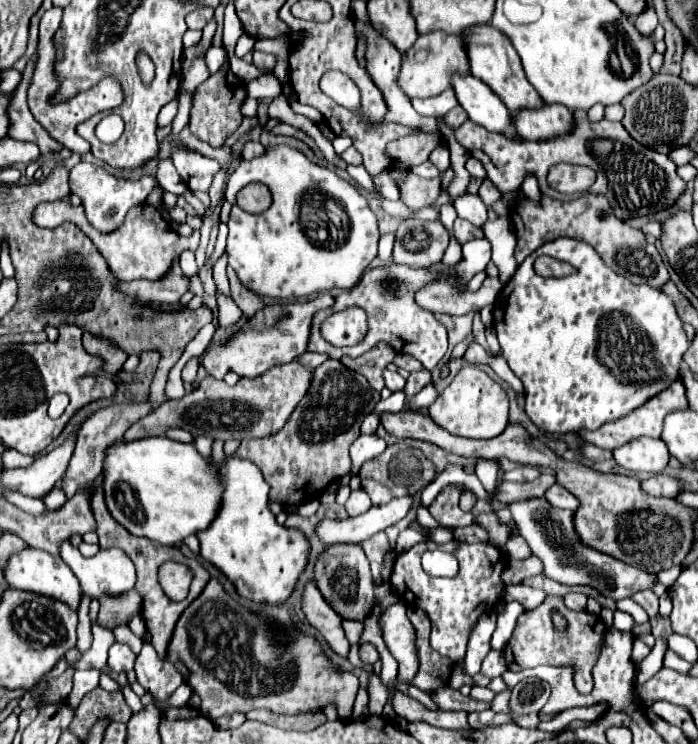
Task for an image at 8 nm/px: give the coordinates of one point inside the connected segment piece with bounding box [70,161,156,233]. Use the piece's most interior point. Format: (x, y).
(101, 192)

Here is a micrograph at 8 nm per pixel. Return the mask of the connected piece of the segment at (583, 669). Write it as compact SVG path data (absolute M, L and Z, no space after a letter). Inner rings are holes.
M546 597L546 601L532 609L526 611L518 617L514 633L504 649L506 661L512 669L530 669L530 667L538 667L538 665L576 665L578 667L578 677L574 679L576 689L581 694L588 694L593 689L593 677L590 675L590 669L596 661L600 643L604 639L606 633L606 625L598 615L586 613L586 611L570 611L564 607L564 599L562 597ZM552 611L560 611L560 615L564 615L566 619L566 629L558 631L552 623Z

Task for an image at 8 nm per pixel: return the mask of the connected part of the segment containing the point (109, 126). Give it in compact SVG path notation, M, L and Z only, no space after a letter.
M114 113L106 115L96 127L96 135L104 143L118 141L120 139L120 115L114 115Z

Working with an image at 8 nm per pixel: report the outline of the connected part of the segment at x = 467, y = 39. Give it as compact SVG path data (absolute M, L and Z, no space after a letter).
M476 25L470 27L462 33L464 43L466 43L466 55L468 55L468 65L470 65L470 73L478 79L482 79L500 99L502 103L510 109L536 109L542 105L540 95L534 91L534 87L528 83L520 57L514 51L512 43L494 27L490 25Z

